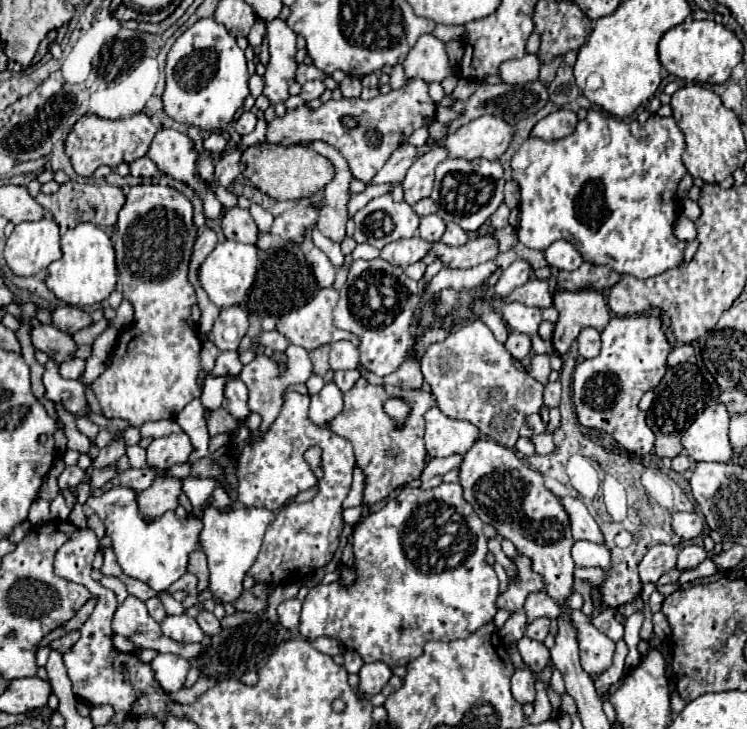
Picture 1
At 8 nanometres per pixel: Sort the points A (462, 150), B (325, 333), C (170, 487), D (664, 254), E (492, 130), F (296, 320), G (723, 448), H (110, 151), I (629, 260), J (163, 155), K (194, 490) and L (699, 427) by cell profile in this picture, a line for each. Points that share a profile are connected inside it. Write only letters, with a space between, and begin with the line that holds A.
A E
B F
C
D I
G L
H
J
K

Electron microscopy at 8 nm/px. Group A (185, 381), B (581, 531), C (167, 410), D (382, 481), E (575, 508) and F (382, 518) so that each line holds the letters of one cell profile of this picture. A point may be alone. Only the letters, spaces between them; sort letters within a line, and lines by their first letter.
A C
B E
D
F

